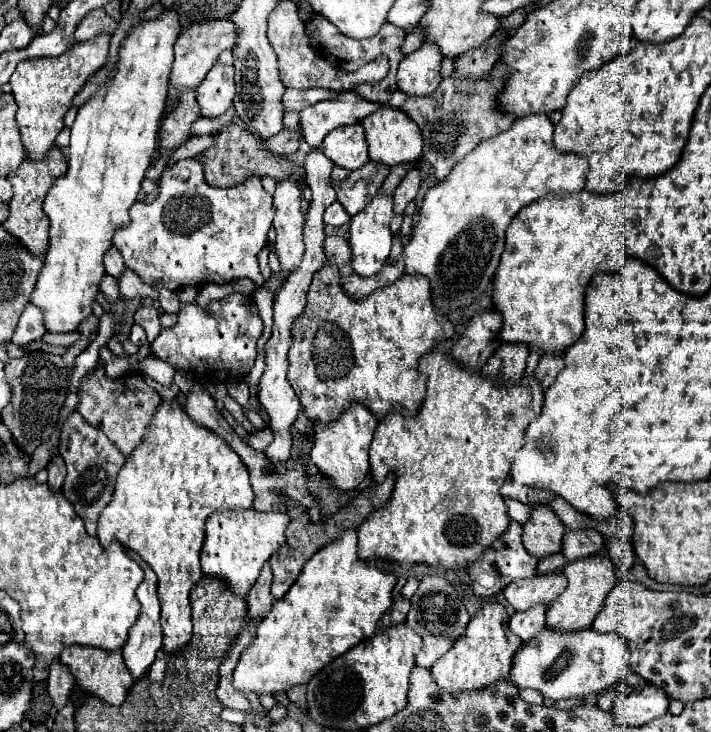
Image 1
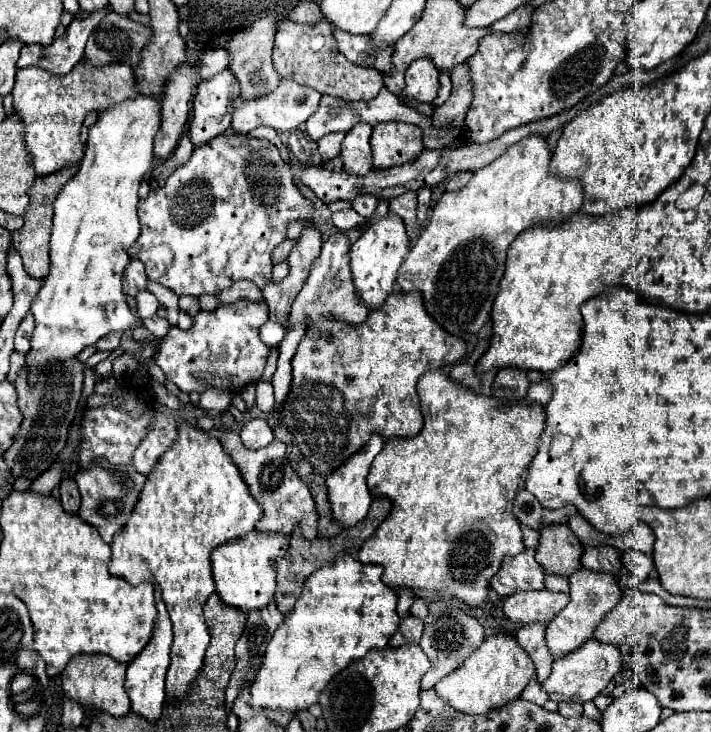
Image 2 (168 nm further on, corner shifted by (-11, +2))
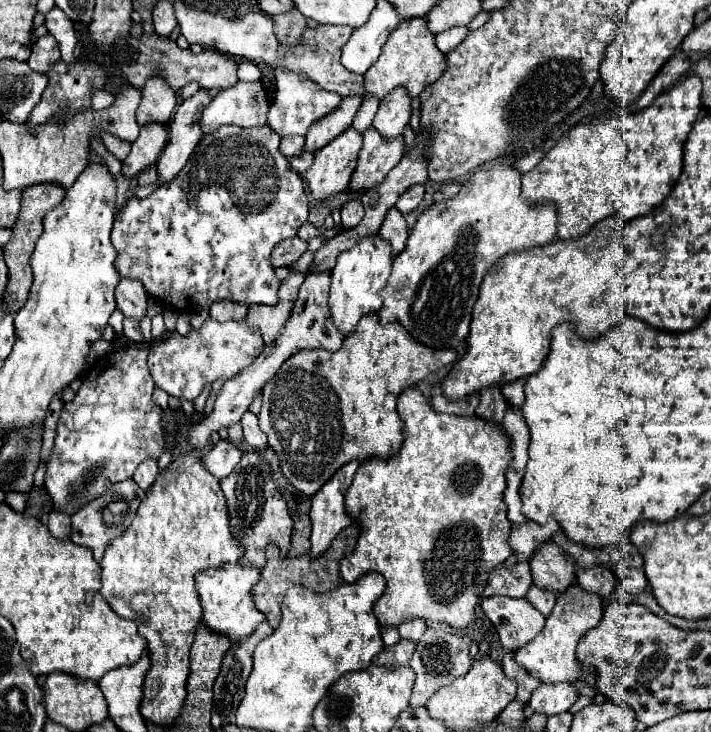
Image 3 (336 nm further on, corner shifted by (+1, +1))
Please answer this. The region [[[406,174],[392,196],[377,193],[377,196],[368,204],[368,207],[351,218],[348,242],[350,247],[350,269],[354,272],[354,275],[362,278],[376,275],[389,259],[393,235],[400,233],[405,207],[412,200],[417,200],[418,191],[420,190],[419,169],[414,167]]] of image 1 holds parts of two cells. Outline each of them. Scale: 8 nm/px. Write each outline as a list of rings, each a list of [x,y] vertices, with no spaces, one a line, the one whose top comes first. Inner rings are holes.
[[[413,168],[406,173],[401,184],[393,192],[393,218],[390,222],[392,234],[400,233],[401,221],[404,218],[404,210],[407,204],[412,200],[417,200],[418,191],[420,190],[420,172],[419,169]]]
[[[382,193],[371,200],[368,207],[353,216],[349,225],[350,269],[354,275],[368,278],[376,275],[389,259],[393,235],[390,222],[393,218],[393,198]]]

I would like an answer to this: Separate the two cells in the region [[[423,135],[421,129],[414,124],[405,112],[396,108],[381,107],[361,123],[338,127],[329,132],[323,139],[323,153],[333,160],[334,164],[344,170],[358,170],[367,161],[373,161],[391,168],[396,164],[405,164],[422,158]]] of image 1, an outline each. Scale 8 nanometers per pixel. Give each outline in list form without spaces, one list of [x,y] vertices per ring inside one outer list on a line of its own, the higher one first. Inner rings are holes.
[[[381,107],[372,115],[361,121],[368,144],[369,161],[391,168],[396,164],[405,164],[422,158],[423,135],[421,129],[414,124],[405,112],[396,108]]]
[[[361,123],[335,128],[323,139],[322,149],[325,156],[344,170],[358,170],[369,161]]]

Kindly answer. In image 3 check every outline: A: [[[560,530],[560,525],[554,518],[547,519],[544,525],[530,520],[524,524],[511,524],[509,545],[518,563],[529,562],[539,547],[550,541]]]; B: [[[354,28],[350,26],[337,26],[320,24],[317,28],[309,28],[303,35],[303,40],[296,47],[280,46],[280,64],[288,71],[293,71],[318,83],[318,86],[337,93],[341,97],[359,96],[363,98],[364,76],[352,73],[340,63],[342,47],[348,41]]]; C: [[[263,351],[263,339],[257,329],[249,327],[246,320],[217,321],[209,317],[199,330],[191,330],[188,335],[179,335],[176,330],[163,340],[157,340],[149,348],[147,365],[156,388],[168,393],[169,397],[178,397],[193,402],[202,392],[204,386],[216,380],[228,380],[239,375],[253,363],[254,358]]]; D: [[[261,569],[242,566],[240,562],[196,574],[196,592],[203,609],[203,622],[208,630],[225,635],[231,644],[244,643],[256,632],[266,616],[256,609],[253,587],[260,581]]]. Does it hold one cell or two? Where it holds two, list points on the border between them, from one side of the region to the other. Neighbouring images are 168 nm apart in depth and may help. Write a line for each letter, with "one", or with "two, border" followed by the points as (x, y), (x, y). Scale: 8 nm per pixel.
A: one
B: one
C: one
D: one

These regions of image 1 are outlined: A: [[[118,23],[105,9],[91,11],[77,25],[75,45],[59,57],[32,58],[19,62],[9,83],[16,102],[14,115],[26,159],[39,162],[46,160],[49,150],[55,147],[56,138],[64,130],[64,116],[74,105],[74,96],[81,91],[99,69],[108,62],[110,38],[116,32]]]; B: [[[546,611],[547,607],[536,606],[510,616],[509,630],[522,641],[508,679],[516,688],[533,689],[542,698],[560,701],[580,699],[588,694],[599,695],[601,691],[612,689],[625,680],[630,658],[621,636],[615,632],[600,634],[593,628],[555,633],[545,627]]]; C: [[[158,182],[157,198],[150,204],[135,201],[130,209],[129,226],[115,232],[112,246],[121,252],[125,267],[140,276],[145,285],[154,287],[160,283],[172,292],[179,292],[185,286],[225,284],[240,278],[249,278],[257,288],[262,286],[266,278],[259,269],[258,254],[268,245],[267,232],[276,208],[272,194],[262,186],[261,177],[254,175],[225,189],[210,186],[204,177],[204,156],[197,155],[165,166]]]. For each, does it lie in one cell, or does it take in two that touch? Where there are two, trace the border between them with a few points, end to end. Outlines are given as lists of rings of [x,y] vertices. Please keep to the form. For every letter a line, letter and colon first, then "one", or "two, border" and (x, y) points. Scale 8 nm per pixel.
A: two, border (110, 35), (108, 33), (101, 33), (86, 42), (76, 43)
B: two, border (546, 627), (535, 639), (522, 643)
C: one

